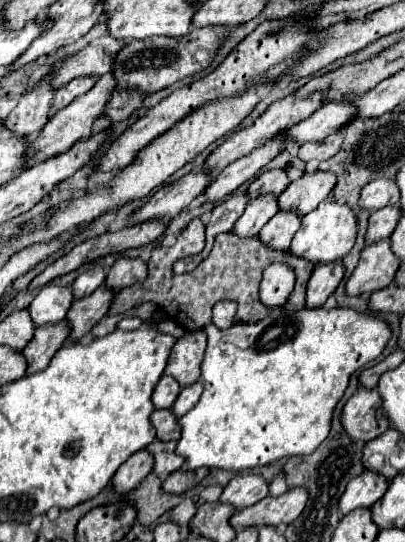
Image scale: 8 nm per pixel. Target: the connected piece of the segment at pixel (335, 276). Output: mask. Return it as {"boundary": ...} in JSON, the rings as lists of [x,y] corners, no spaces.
{"boundary":[[[332,261],[332,265],[320,265],[314,269],[308,289],[306,289],[306,307],[322,307],[324,301],[336,291],[344,277],[342,261]]]}

